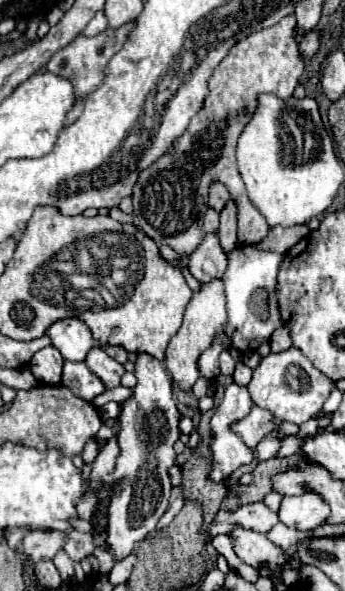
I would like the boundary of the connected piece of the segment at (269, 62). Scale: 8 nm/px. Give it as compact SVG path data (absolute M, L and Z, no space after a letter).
M285 17L277 25L239 41L213 71L209 95L185 133L173 141L165 155L139 173L133 187L133 215L135 225L147 237L157 243L167 243L185 257L193 253L203 239L203 217L207 213L207 195L213 181L223 183L237 205L239 243L259 243L267 237L271 227L247 197L245 183L237 171L235 149L239 135L257 111L257 97L273 93L281 99L289 99L299 85L305 63L293 35L295 25L295 17Z

